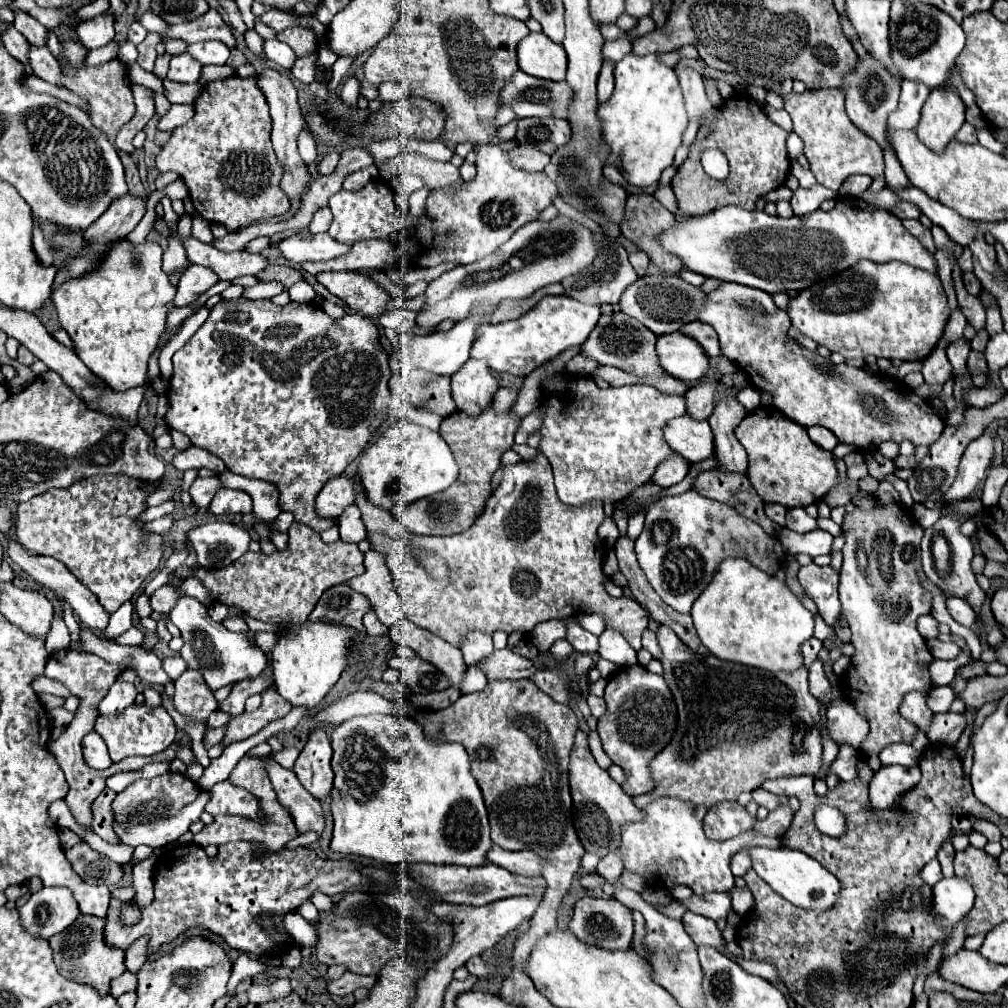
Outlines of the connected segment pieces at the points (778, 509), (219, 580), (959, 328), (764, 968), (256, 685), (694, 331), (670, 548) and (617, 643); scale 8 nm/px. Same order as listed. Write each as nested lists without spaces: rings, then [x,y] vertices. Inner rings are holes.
[[[770,503],[770,505],[766,505],[766,515],[774,521],[774,523],[778,523],[778,525],[786,525],[786,509],[782,507],[782,505],[776,505],[776,503]]]
[[[294,521],[288,529],[288,545],[284,551],[276,551],[272,555],[248,551],[228,567],[206,569],[196,565],[190,575],[208,589],[212,603],[238,607],[262,623],[288,625],[308,619],[326,589],[346,583],[364,571],[364,555],[356,543],[334,541],[328,545],[312,527]]]
[[[957,308],[952,311],[950,319],[945,327],[944,339],[942,339],[942,343],[940,343],[938,347],[942,347],[942,349],[944,349],[946,345],[950,345],[950,343],[962,338],[966,325],[967,320],[961,309]]]
[[[740,955],[740,957],[734,957],[734,959],[736,959],[738,965],[740,965],[746,973],[750,973],[750,975],[760,975],[760,977],[764,977],[764,979],[768,979],[768,981],[784,983],[784,981],[780,979],[778,971],[772,969],[772,965],[766,963],[766,961],[746,961],[742,955]]]
[[[262,677],[260,681],[242,681],[242,683],[236,683],[226,699],[226,711],[228,713],[234,713],[234,715],[240,715],[244,711],[244,703],[250,695],[254,693],[262,693],[266,687],[266,679]]]
[[[692,321],[692,323],[684,325],[684,329],[680,329],[680,333],[688,335],[696,343],[700,343],[708,357],[718,357],[720,355],[720,345],[716,341],[716,331],[710,325],[706,325],[702,321]]]
[[[694,489],[676,495],[676,497],[662,497],[656,505],[652,505],[646,513],[646,523],[644,523],[644,531],[640,533],[640,537],[636,539],[636,555],[638,555],[638,563],[644,569],[650,585],[654,587],[654,591],[676,611],[680,613],[688,613],[692,603],[696,601],[696,597],[706,589],[708,581],[712,579],[716,565],[726,559],[726,557],[744,557],[748,559],[754,567],[774,575],[782,563],[784,563],[784,553],[776,551],[776,539],[768,537],[758,523],[748,521],[746,517],[742,517],[736,509],[702,497],[698,495]]]
[[[606,629],[600,635],[600,653],[602,659],[608,659],[616,663],[618,667],[624,665],[636,665],[636,651],[628,645],[624,635],[618,629]]]

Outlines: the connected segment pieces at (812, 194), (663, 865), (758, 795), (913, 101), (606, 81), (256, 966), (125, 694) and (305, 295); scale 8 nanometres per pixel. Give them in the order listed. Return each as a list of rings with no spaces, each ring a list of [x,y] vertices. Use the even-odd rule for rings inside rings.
[[[814,185],[810,189],[798,187],[794,191],[794,197],[790,199],[790,203],[792,203],[794,215],[796,217],[804,217],[804,215],[816,211],[820,207],[820,203],[826,201],[826,199],[830,199],[830,197],[836,197],[836,193],[832,189],[822,187],[822,185]]]
[[[660,797],[648,803],[644,809],[644,821],[626,823],[622,827],[622,859],[624,869],[646,875],[650,883],[660,881],[664,885],[686,885],[696,895],[730,891],[734,887],[734,875],[730,873],[730,859],[746,847],[765,846],[779,848],[781,841],[775,837],[764,837],[748,830],[728,841],[712,841],[706,837],[702,819],[696,817],[696,805],[680,801],[676,797]]]
[[[758,787],[758,789],[754,789],[752,791],[752,799],[758,803],[758,805],[762,805],[762,807],[766,807],[768,811],[772,811],[772,809],[776,809],[780,803],[778,803],[778,797],[774,795],[774,793],[770,793],[770,791],[766,791],[766,789],[762,789],[762,787]]]
[[[902,81],[902,93],[900,93],[900,109],[888,117],[890,129],[914,129],[920,121],[922,105],[928,97],[928,87],[920,85],[916,81]]]
[[[604,61],[600,77],[598,77],[598,101],[606,103],[614,91],[614,63],[612,61]]]
[[[240,953],[240,957],[236,959],[234,969],[232,969],[232,979],[227,983],[226,995],[234,995],[234,993],[236,993],[238,983],[240,983],[244,977],[254,977],[254,975],[262,973],[264,969],[266,969],[266,965],[264,965],[264,963],[250,959],[246,953]]]
[[[114,683],[106,697],[96,705],[96,713],[98,717],[106,717],[106,715],[118,715],[124,709],[128,709],[134,699],[136,699],[136,689],[132,683]]]
[[[300,277],[300,281],[296,281],[290,289],[288,289],[288,293],[290,293],[290,299],[292,301],[298,301],[298,303],[308,303],[308,301],[312,301],[314,299],[314,289],[310,287],[310,283],[304,279],[304,277]]]

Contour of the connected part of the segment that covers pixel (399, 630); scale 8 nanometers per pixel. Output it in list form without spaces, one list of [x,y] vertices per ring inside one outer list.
[[[404,617],[398,619],[390,627],[390,635],[398,645],[406,645],[406,647],[414,649],[418,657],[436,665],[458,689],[458,685],[464,677],[464,671],[466,671],[466,663],[464,663],[462,651],[458,647],[446,643],[444,639],[428,633],[426,629],[414,625],[412,621],[408,621]]]

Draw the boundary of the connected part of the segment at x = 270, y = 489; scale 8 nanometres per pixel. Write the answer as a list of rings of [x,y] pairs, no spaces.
[[[224,471],[218,475],[218,479],[222,481],[224,487],[234,487],[234,489],[242,489],[248,491],[248,495],[254,501],[254,515],[260,521],[274,521],[280,515],[280,493],[278,489],[268,483],[268,481],[260,481],[260,479],[248,479],[242,475],[236,475],[232,471]]]

